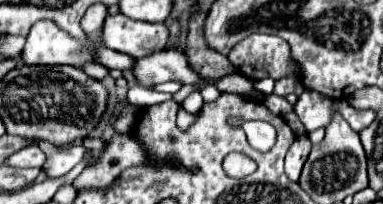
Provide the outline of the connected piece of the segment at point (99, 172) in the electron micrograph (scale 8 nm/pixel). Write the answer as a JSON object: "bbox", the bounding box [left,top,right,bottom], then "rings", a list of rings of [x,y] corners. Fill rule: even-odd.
{"bbox":[74,134,148,188],"rings":[[[116,134],[106,142],[106,148],[96,164],[84,168],[84,172],[74,180],[74,188],[106,188],[122,170],[146,162],[148,154],[142,154],[142,148],[134,142],[132,134]]]}

